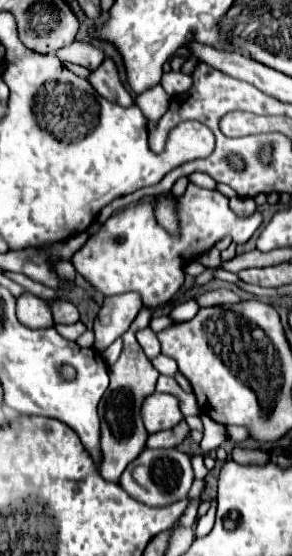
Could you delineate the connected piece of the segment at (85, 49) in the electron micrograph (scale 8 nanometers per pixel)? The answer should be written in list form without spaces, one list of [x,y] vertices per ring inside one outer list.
[[[73,42],[71,46],[61,48],[57,52],[57,56],[61,60],[69,60],[73,64],[85,66],[87,70],[95,70],[95,68],[101,66],[101,64],[97,64],[97,48],[91,46],[91,44],[77,44],[77,42]]]

